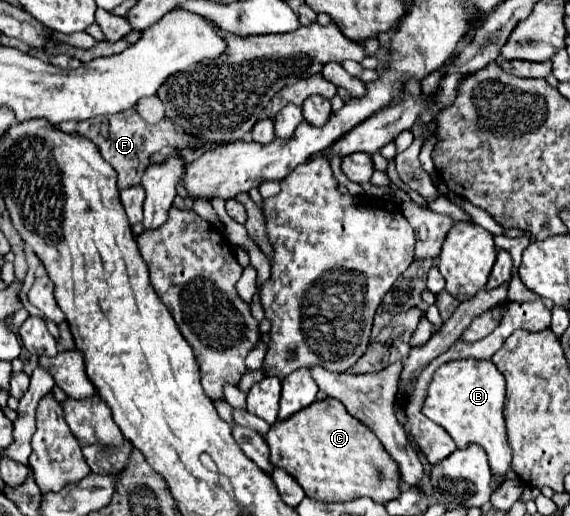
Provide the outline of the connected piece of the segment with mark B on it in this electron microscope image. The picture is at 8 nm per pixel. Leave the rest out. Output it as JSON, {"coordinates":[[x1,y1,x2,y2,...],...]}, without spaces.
{"coordinates":[[456,360,440,366,430,382,428,396,424,402,424,414,440,424,456,442,458,448,468,444,480,444,490,460,492,474,498,478,498,484,504,482,504,476,512,472,512,448,506,434,504,420,504,402,506,402,506,378,490,360]]}

